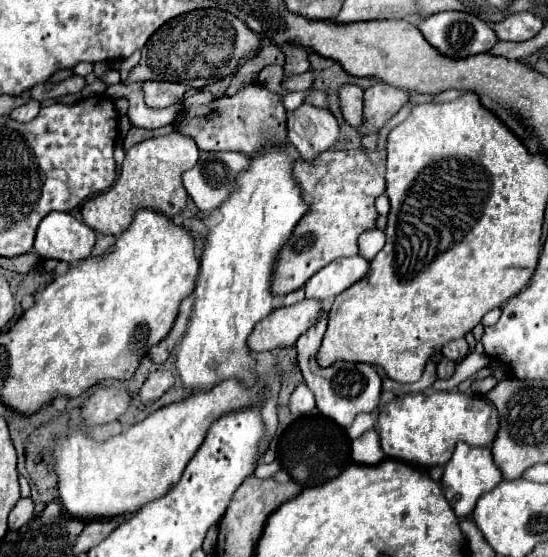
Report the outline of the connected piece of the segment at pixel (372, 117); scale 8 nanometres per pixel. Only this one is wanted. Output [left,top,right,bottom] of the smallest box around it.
[359,82,409,134]

